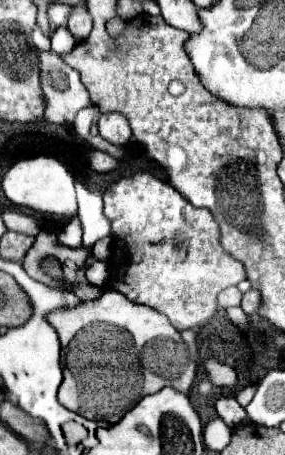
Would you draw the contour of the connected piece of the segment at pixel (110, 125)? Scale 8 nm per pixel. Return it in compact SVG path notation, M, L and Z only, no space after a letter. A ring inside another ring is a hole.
M101 114L99 134L115 146L125 146L131 138L131 128L127 118L121 114Z

